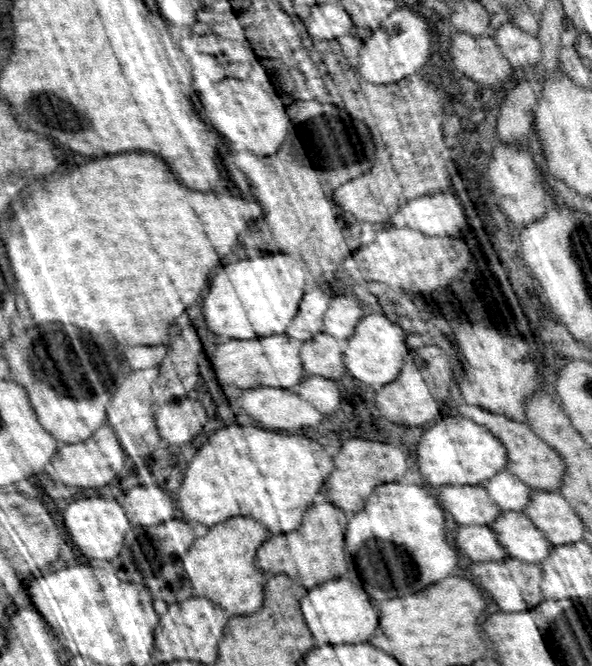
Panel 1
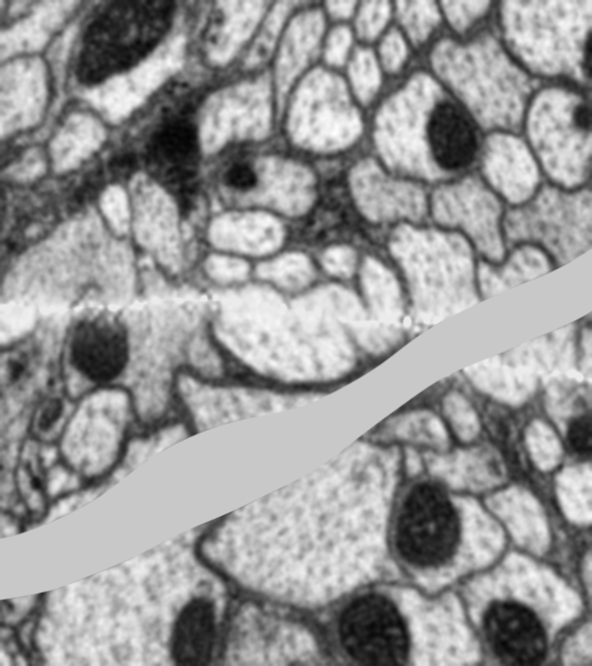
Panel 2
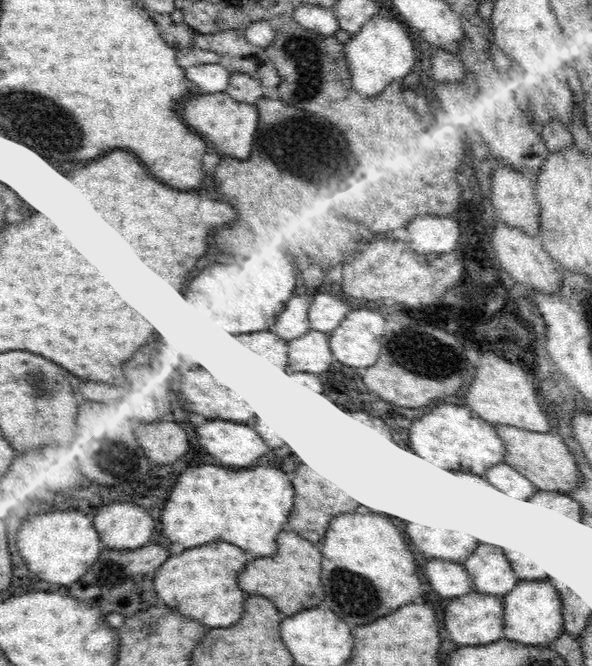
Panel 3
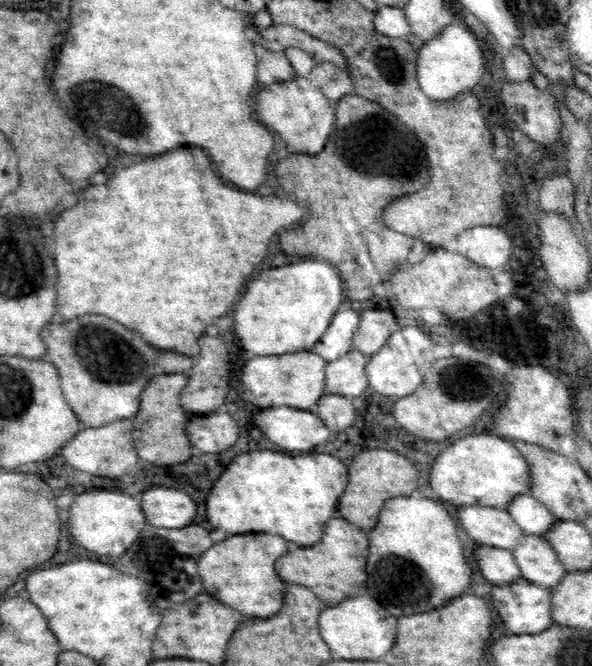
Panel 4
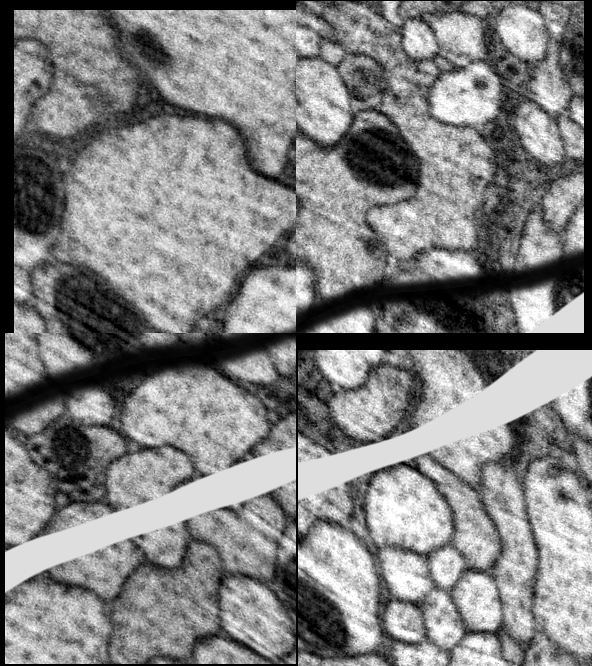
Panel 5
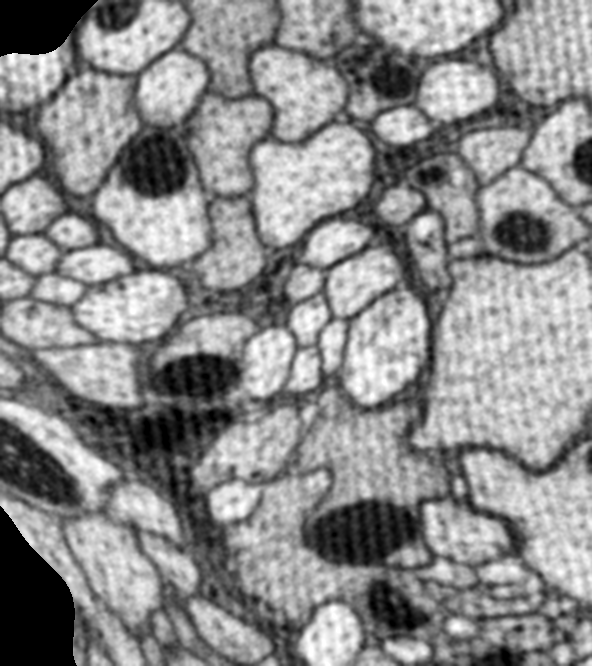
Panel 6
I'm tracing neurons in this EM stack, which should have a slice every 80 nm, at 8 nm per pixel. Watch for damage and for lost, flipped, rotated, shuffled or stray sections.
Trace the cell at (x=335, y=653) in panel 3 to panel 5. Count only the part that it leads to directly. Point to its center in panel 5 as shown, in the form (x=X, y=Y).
(x=253, y=617)

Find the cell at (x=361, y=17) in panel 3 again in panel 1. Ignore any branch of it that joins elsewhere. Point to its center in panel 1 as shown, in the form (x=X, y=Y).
(x=369, y=1)

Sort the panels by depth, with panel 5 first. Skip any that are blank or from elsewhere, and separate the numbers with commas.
5, 1, 2, 4, 6, 3

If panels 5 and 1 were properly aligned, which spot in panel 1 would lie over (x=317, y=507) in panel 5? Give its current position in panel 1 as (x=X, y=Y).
(x=370, y=475)

